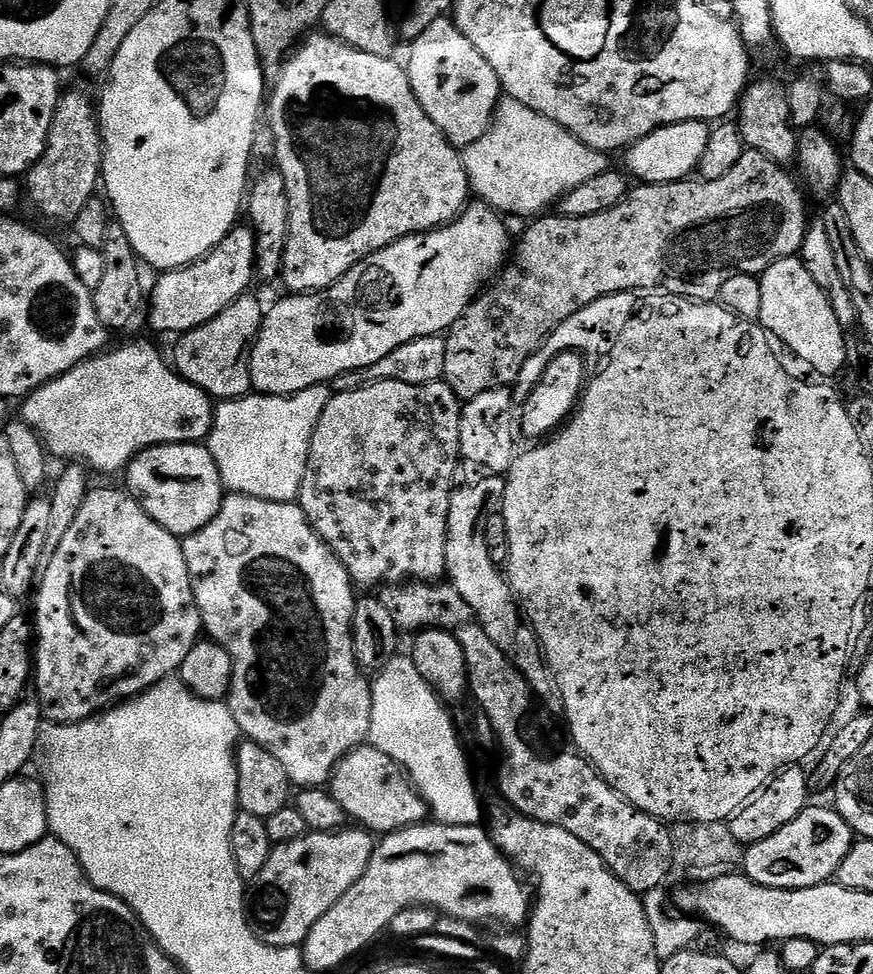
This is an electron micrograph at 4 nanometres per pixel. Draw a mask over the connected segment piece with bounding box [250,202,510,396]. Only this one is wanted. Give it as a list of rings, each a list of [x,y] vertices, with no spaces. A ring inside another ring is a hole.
[[[472,202],[455,220],[451,220],[448,224],[444,224],[440,228],[433,228],[431,232],[422,232],[418,236],[407,236],[370,254],[362,262],[358,262],[358,266],[351,268],[341,280],[334,282],[334,286],[330,286],[326,290],[285,295],[285,300],[278,301],[273,308],[269,307],[265,311],[256,345],[252,348],[250,378],[253,389],[262,396],[293,396],[315,384],[328,384],[334,378],[347,372],[374,366],[374,362],[382,362],[382,358],[386,358],[386,354],[394,354],[394,350],[398,350],[398,346],[406,346],[406,342],[447,333],[453,322],[471,306],[473,300],[484,291],[489,281],[503,269],[509,252],[510,237],[506,234],[506,226],[501,213],[497,212],[495,208],[489,208],[483,202]]]

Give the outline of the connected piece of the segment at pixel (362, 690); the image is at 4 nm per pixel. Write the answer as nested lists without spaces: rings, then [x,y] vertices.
[[[225,495],[216,517],[201,532],[183,537],[182,543],[186,566],[192,579],[192,589],[196,595],[196,604],[200,607],[203,631],[226,649],[234,664],[232,688],[228,692],[226,703],[234,714],[241,733],[258,746],[270,750],[270,754],[274,754],[274,758],[282,762],[289,782],[297,789],[324,788],[331,781],[332,772],[340,759],[368,740],[372,713],[372,686],[369,677],[361,672],[358,666],[352,645],[352,615],[358,596],[357,593],[352,593],[354,585],[346,566],[342,566],[342,562],[333,554],[330,546],[312,529],[306,514],[296,502],[283,504],[253,496]]]

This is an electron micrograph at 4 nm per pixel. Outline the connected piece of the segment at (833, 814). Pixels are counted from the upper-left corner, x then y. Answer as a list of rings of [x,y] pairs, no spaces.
[[[835,807],[804,809],[794,822],[782,826],[778,834],[770,834],[770,838],[762,838],[762,842],[747,845],[742,852],[742,872],[748,879],[767,888],[813,888],[819,884],[829,883],[835,877],[842,858],[851,850],[854,843],[852,827],[846,823]]]

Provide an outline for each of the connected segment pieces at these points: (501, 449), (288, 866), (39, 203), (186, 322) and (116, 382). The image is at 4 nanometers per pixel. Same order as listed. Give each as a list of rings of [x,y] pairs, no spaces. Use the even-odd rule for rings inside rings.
[[[495,388],[467,401],[462,407],[459,420],[459,450],[463,461],[482,466],[493,475],[505,475],[511,468],[517,454],[516,400],[513,391]]]
[[[345,826],[338,832],[314,832],[297,838],[288,844],[277,844],[272,849],[266,866],[262,866],[262,874],[258,874],[250,884],[250,895],[247,897],[246,911],[254,934],[263,944],[275,948],[295,948],[303,945],[304,940],[314,930],[314,922],[322,918],[366,874],[366,866],[372,857],[374,847],[373,833],[359,826]]]
[[[65,91],[52,123],[52,132],[48,135],[48,145],[42,158],[26,174],[26,196],[32,199],[32,204],[48,220],[56,224],[71,225],[82,214],[82,206],[90,202],[102,184],[102,169],[104,167],[104,133],[100,127],[100,117],[97,105],[84,92]]]
[[[237,226],[202,259],[195,260],[185,268],[173,268],[161,274],[150,294],[146,316],[148,312],[148,320],[156,332],[189,332],[210,322],[210,318],[218,318],[226,306],[251,289],[248,287],[255,276],[256,234],[251,227]]]
[[[132,340],[121,348],[109,347],[88,360],[83,360],[66,375],[30,393],[23,401],[23,423],[40,435],[45,449],[53,457],[61,456],[68,460],[64,462],[83,462],[93,473],[123,473],[139,452],[159,444],[207,441],[208,433],[212,430],[213,397],[207,396],[190,381],[182,379],[179,372],[169,365],[168,368],[164,365],[159,350],[148,340]]]

